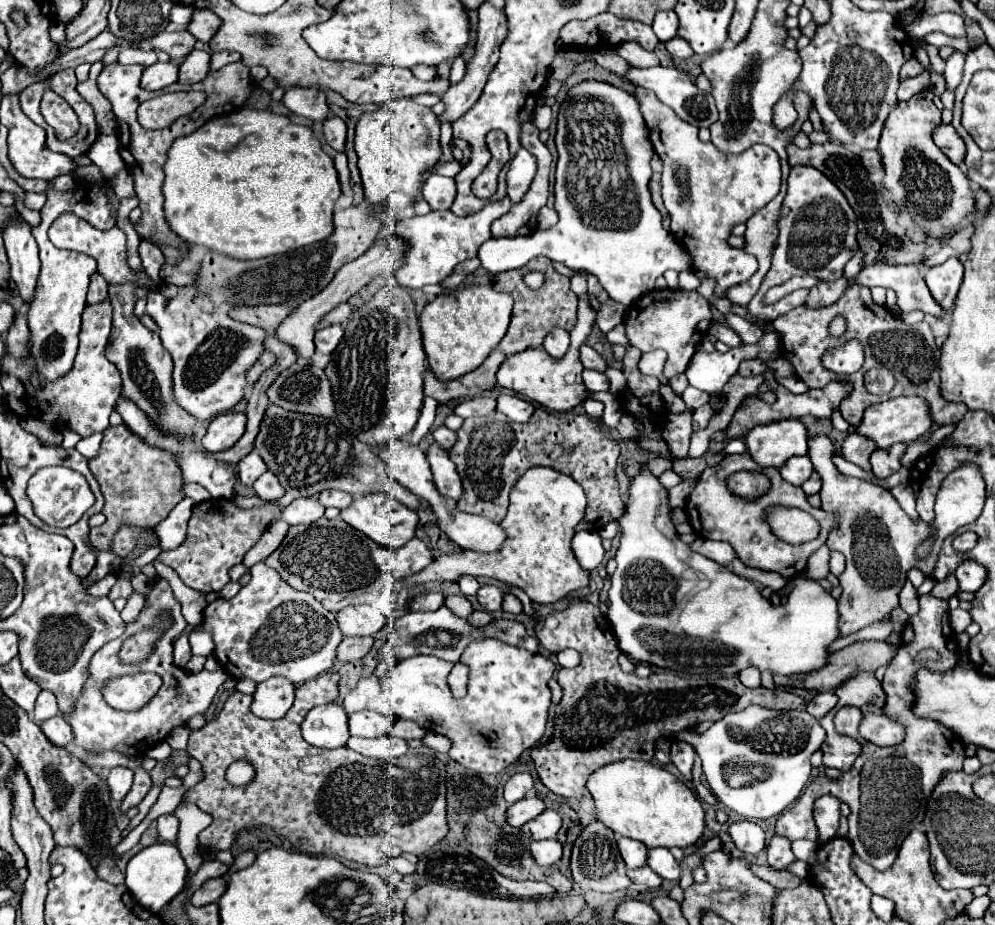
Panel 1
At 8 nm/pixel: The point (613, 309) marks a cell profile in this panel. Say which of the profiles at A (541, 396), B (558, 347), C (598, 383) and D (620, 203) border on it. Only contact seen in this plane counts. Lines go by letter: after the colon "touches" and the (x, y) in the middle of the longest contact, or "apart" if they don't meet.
A: touches (596, 312)
B: apart
C: apart
D: touches (618, 302)

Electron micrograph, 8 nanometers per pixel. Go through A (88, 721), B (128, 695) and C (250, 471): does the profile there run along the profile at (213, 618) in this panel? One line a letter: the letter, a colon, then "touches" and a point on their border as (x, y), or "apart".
A: touches (225, 670)
B: apart
C: apart

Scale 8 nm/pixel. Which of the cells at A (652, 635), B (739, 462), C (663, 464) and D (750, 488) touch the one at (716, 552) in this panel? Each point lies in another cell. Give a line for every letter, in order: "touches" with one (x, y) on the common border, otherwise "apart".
A: touches (708, 558)
B: touches (720, 540)
C: apart
D: apart

